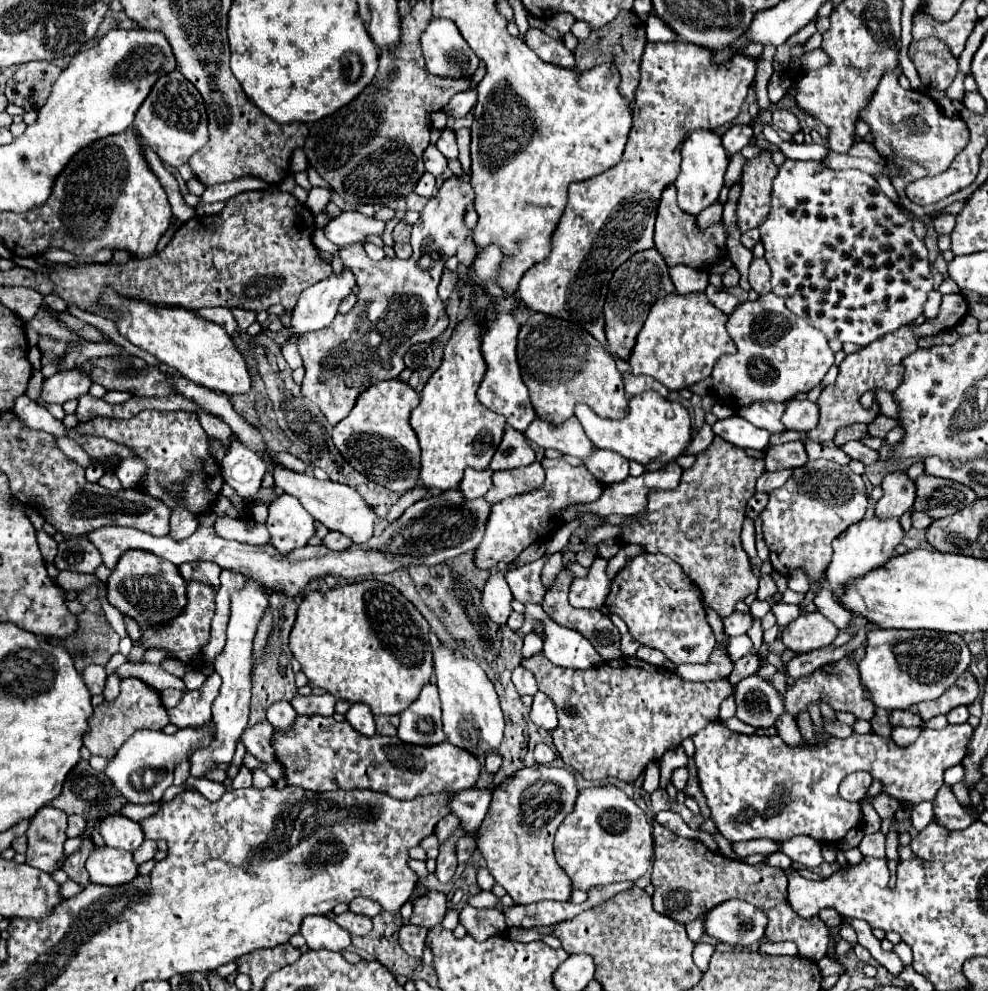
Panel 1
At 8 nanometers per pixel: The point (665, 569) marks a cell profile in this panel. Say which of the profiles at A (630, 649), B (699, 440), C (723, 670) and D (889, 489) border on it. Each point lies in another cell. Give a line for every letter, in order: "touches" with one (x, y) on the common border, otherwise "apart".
A: touches (634, 638)
B: apart
C: touches (699, 663)
D: apart

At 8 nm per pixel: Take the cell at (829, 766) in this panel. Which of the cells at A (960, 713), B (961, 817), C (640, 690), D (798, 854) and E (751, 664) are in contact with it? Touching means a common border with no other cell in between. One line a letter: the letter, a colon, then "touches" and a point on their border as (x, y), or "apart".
A: touches (958, 723)
B: touches (937, 792)
C: touches (705, 727)
D: touches (802, 835)
E: apart

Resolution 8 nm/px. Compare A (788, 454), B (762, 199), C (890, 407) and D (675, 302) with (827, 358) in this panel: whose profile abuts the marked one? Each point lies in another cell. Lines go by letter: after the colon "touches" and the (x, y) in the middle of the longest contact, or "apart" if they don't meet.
A: apart
B: apart
C: apart
D: touches (727, 353)

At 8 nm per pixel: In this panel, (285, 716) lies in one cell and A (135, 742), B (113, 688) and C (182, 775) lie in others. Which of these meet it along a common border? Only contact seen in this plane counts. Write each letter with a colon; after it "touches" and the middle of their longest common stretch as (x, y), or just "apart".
A: apart
B: apart
C: apart

